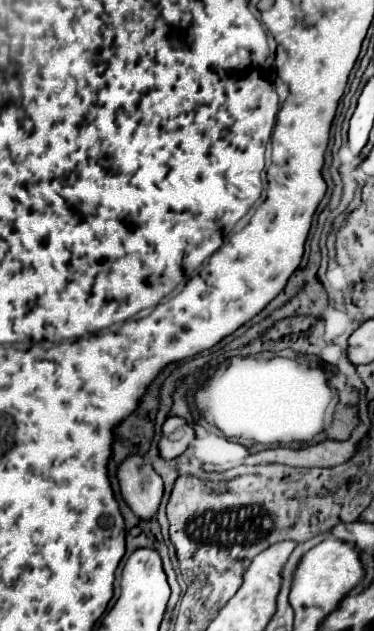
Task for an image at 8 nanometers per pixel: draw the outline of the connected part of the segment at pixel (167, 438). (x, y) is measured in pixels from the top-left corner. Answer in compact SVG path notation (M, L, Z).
M170 416L162 426L162 440L160 440L160 456L162 458L176 458L180 456L188 444L196 438L194 428L180 416Z

